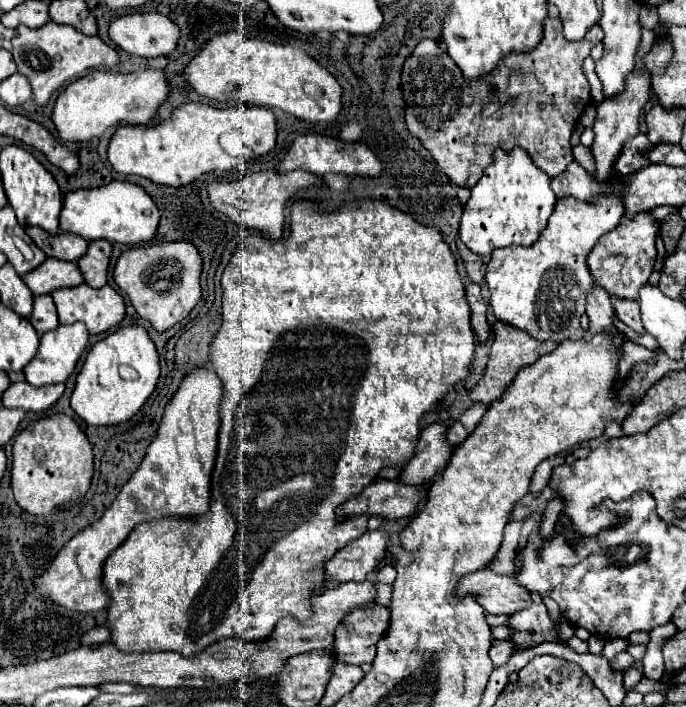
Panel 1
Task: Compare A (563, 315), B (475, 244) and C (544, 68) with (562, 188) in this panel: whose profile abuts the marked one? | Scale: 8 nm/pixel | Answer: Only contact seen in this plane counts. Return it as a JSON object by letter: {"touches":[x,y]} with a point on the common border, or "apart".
{"A":{"touches":[578,198]},"B":{"touches":[552,189]},"C":{"touches":[564,170]}}

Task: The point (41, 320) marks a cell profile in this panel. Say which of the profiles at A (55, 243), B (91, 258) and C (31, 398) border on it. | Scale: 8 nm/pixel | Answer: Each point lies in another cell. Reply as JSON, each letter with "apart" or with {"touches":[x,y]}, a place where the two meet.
{"A":"apart","B":"apart","C":"apart"}

